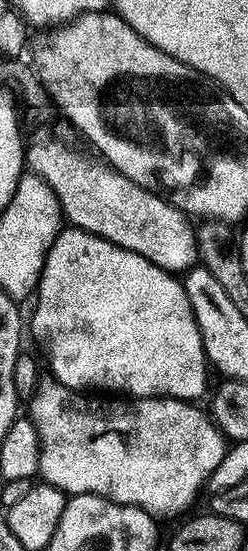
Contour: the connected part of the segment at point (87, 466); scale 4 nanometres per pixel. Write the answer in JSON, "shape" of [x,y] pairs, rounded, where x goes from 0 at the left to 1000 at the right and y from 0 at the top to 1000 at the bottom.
{"shape":[[[230,693],[198,695],[153,701],[153,711],[113,733],[113,760],[161,788],[165,869],[282,900],[367,893],[472,915],[548,918],[625,940],[702,936],[794,904],[798,891],[819,891],[847,862],[907,831],[915,793],[819,742],[819,750],[798,742],[794,731],[629,719],[383,722]]]}

